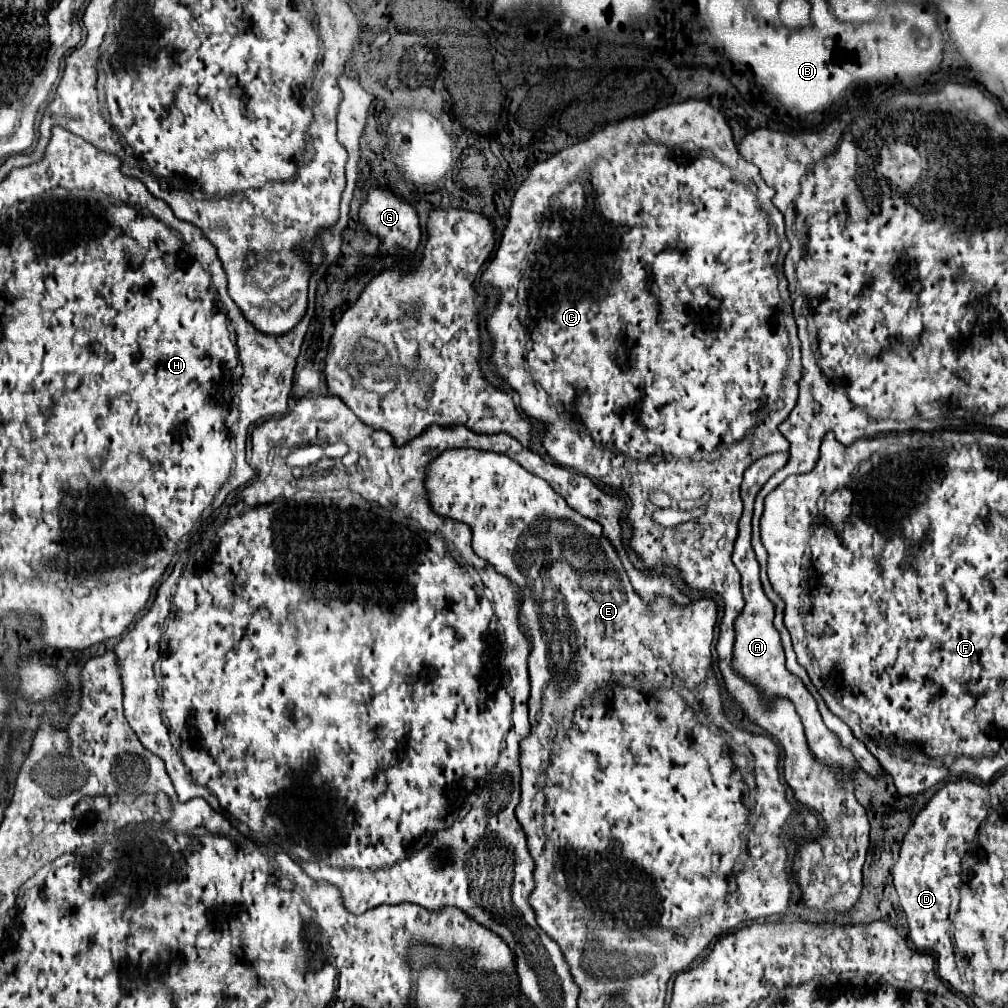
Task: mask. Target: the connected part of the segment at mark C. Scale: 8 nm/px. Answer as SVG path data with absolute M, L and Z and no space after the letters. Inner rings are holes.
M688 99L688 101L682 101L682 103L670 103L662 108L656 109L656 111L652 111L652 113L646 113L646 115L640 116L630 116L624 118L617 123L609 123L599 131L594 132L592 137L588 137L586 141L582 141L582 143L576 143L576 145L572 145L572 147L566 147L566 149L562 149L560 153L556 153L556 155L552 155L550 159L546 159L546 161L540 161L540 163L536 163L532 169L530 169L530 173L528 173L528 177L522 181L522 185L518 187L518 191L516 191L516 195L514 195L514 199L512 199L512 207L508 209L508 225L504 227L504 231L502 231L502 239L500 239L500 245L498 245L498 251L496 251L496 255L494 255L494 259L488 263L488 267L484 269L484 273L482 273L482 277L480 277L480 281L482 281L482 285L490 285L490 287L496 287L498 291L500 291L500 301L498 301L498 305L496 305L496 309L492 311L492 315L486 319L486 329L488 329L488 333L492 335L492 355L490 355L490 363L496 367L496 373L498 373L498 377L504 381L504 383L508 383L518 395L520 395L520 409L528 415L528 417L532 417L535 421L538 421L543 424L544 427L541 428L540 433L542 435L542 445L544 445L544 449L548 451L548 455L556 461L556 463L560 463L560 465L564 465L564 467L570 467L570 469L576 469L576 471L580 471L580 473L584 473L584 475L588 475L588 477L592 477L592 479L598 479L600 483L604 483L604 485L608 485L608 487L612 487L612 489L616 489L616 491L620 491L620 493L624 493L628 499L630 499L630 525L632 525L632 539L630 539L630 549L642 559L642 563L644 563L644 569L646 571L654 571L654 569L658 569L658 567L664 567L664 565L668 565L668 567L672 567L672 569L676 569L678 573L680 573L680 577L684 579L684 583L690 587L690 589L694 589L694 591L700 591L700 593L714 593L714 595L720 595L722 599L724 599L724 617L722 617L722 621L720 621L720 637L718 637L718 643L716 643L716 651L718 651L718 669L720 669L720 673L722 673L722 679L724 679L724 687L726 687L726 691L732 695L732 703L734 703L734 707L736 709L740 709L742 713L744 713L744 717L748 717L752 723L756 723L758 727L762 727L768 735L772 735L776 741L778 741L778 745L782 747L782 751L784 751L784 779L786 779L786 783L790 785L790 789L792 789L792 793L794 793L794 797L796 797L796 801L800 801L802 805L806 805L808 809L812 809L812 811L816 811L816 813L820 813L820 817L822 817L822 821L824 821L824 833L820 835L820 837L816 837L816 839L802 839L802 847L804 849L798 849L796 851L796 855L794 855L794 863L792 863L792 875L794 875L794 881L798 883L798 887L800 887L800 901L806 905L806 907L812 907L812 909L818 909L818 911L836 911L836 913L846 913L846 911L850 911L852 907L854 907L854 903L858 901L858 897L860 897L860 891L862 891L862 865L864 865L864 859L866 859L866 851L868 851L868 845L870 845L870 837L868 837L868 833L870 833L870 825L868 825L868 817L866 817L866 809L856 801L856 797L854 797L854 787L852 785L846 785L846 781L844 783L836 783L836 773L832 771L832 767L828 767L828 765L822 765L822 763L818 763L812 755L810 755L810 749L808 749L808 745L806 745L806 737L804 737L804 727L802 727L802 723L800 723L800 717L798 717L798 713L794 711L794 707L792 707L792 703L788 703L786 699L780 699L772 709L762 709L762 701L760 701L760 695L758 695L758 689L754 689L750 683L746 683L744 679L740 679L734 671L732 671L732 667L730 667L730 661L732 661L732 645L734 645L734 619L740 615L740 611L742 611L742 607L744 607L744 599L742 599L742 591L740 591L740 573L734 569L734 563L732 563L732 551L734 551L734 541L736 541L736 535L738 535L738 519L740 519L740 515L742 515L742 499L740 499L740 483L742 483L742 473L756 461L756 459L760 459L760 457L764 457L764 455L768 455L768 453L778 453L778 451L788 451L788 441L778 433L778 425L780 425L780 421L791 413L792 407L795 407L798 399L798 382L802 377L802 362L801 362L801 343L798 338L798 330L797 325L780 325L778 323L778 313L782 311L782 317L784 317L784 321L788 321L788 317L792 317L792 299L790 299L790 293L788 293L788 283L786 283L786 279L784 279L784 272L783 272L783 263L784 257L786 257L786 253L788 253L788 249L790 249L790 243L787 240L785 235L785 222L784 227L774 227L774 223L772 223L772 219L762 211L762 209L772 209L774 205L772 205L772 198L775 195L775 190L772 187L768 186L765 182L762 184L762 176L760 174L760 170L754 164L747 162L746 160L742 160L742 157L738 155L738 151L734 149L734 135L732 135L732 129L730 129L730 125L728 125L728 121L726 121L726 117L720 113L720 111L716 111L710 103L706 103L706 101L696 101L696 99ZM716 157L720 159L720 161L724 161L724 163L728 163L728 165L736 165L736 169L728 169L728 165L720 165L720 161L716 161ZM604 231L608 231L610 233L610 237L608 237L608 241L604 241ZM528 260L528 265L526 265L526 271L528 271L528 279L530 279L530 287L528 287L528 319L526 321L518 321L518 311L520 311L520 305L518 305L518 299L516 299L516 289L518 289L518 281L522 278L522 270L524 269L524 263ZM536 381L540 381L540 385L544 385L544 389L548 389L548 393L552 393L552 401L556 403L557 409L567 411L576 409L576 413L580 413L580 417L574 417L574 419L570 419L570 415L568 413L560 413L560 417L552 417L552 424L550 424L550 415L556 415L556 409L552 407L552 401L550 401L550 397L548 397L548 393L536 383ZM698 453L702 453L702 455L706 455L706 453L710 453L712 457L714 457L714 463L716 465L720 465L720 471L714 471L714 475L712 475L712 497L710 497L710 501L706 503L706 513L700 517L700 519L696 519L696 521L690 521L690 523L682 523L682 525L676 525L676 527L662 527L662 525L656 525L654 521L652 521L652 513L654 513L654 505L648 501L648 493L650 491L658 491L660 489L660 483L666 479L666 463L668 461L672 461L672 459L688 459L688 457L694 457L694 455L698 455ZM586 455L592 455L594 457L594 461L586 461Z

